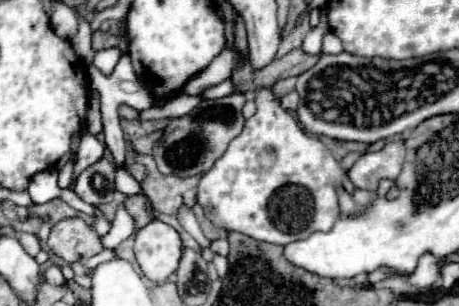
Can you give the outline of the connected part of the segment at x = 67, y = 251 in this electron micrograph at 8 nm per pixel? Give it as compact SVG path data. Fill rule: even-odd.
M78 217L58 221L50 231L48 247L56 257L64 259L66 263L88 259L104 251L102 237L94 231L94 227Z

